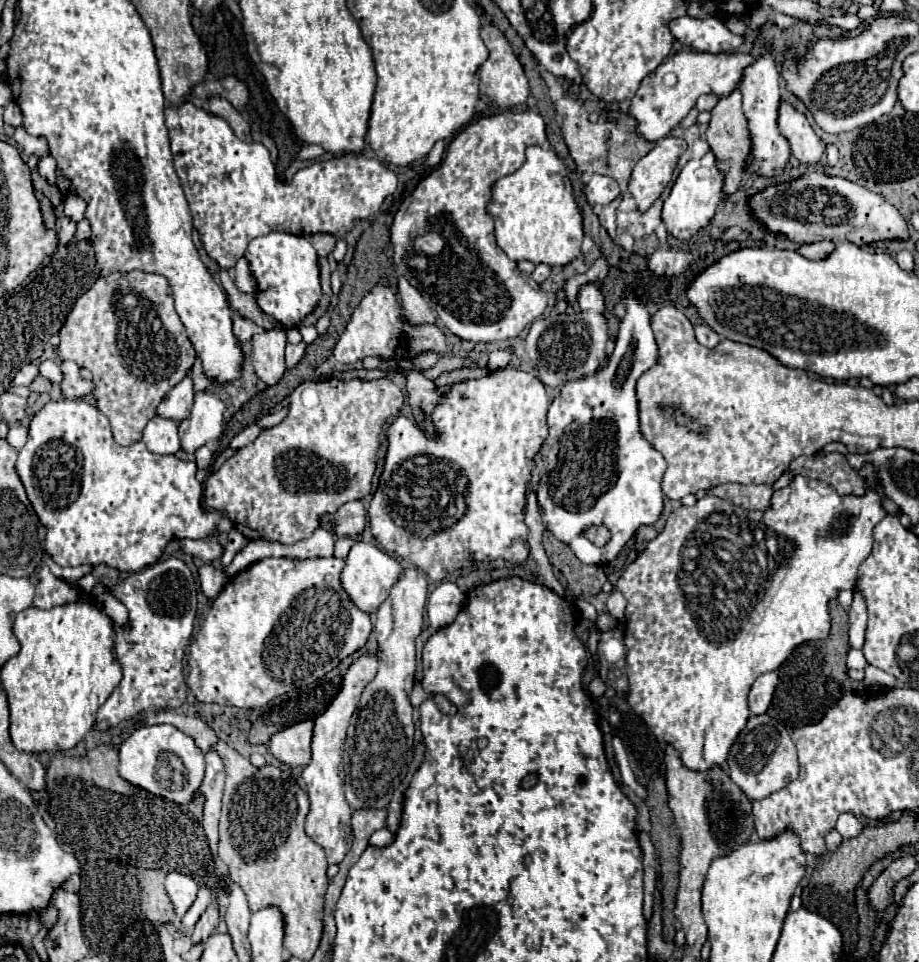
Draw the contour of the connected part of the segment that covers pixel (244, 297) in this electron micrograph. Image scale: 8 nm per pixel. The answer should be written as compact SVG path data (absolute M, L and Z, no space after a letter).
M220 270L220 282L222 282L222 286L224 286L226 294L228 294L228 302L230 302L232 312L236 312L236 314L252 320L254 324L258 324L258 326L262 326L262 328L266 328L266 330L278 328L278 324L274 322L274 318L266 316L266 314L258 308L258 304L256 304L256 300L254 300L254 294L244 294L244 292L240 292L240 290L234 286L234 282L230 280L230 276L228 276L226 270Z

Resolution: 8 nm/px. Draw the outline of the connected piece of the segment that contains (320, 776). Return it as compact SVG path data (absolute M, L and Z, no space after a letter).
M360 656L344 674L340 694L332 700L328 710L314 720L312 738L312 760L304 768L302 778L306 782L306 792L310 798L310 812L306 816L306 834L326 850L328 864L340 864L352 846L352 810L344 798L344 768L342 768L342 748L346 738L346 728L352 712L360 700L364 686L376 676L378 664L374 656Z

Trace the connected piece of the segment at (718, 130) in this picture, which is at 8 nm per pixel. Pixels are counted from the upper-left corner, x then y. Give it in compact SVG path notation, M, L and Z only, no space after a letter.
M736 88L732 94L720 98L720 102L714 106L712 120L710 120L708 130L706 130L706 140L710 144L710 150L718 158L718 168L726 172L726 176L724 176L724 192L732 194L738 188L742 176L748 170L750 146L752 146L748 122L746 122L744 110L742 110L742 92L740 92L740 88Z

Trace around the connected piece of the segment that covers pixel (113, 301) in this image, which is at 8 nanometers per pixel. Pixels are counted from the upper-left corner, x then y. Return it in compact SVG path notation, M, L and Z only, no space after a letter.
M140 270L126 274L116 272L106 278L98 278L92 284L92 288L76 300L72 312L68 314L60 330L58 354L62 360L72 360L80 368L88 368L92 372L94 376L92 396L96 398L98 410L110 420L114 440L120 446L130 446L142 438L146 422L156 416L158 402L162 402L164 394L190 372L196 360L196 350L190 338L184 334L184 326L174 310L174 300L166 278L158 274L144 274Z

